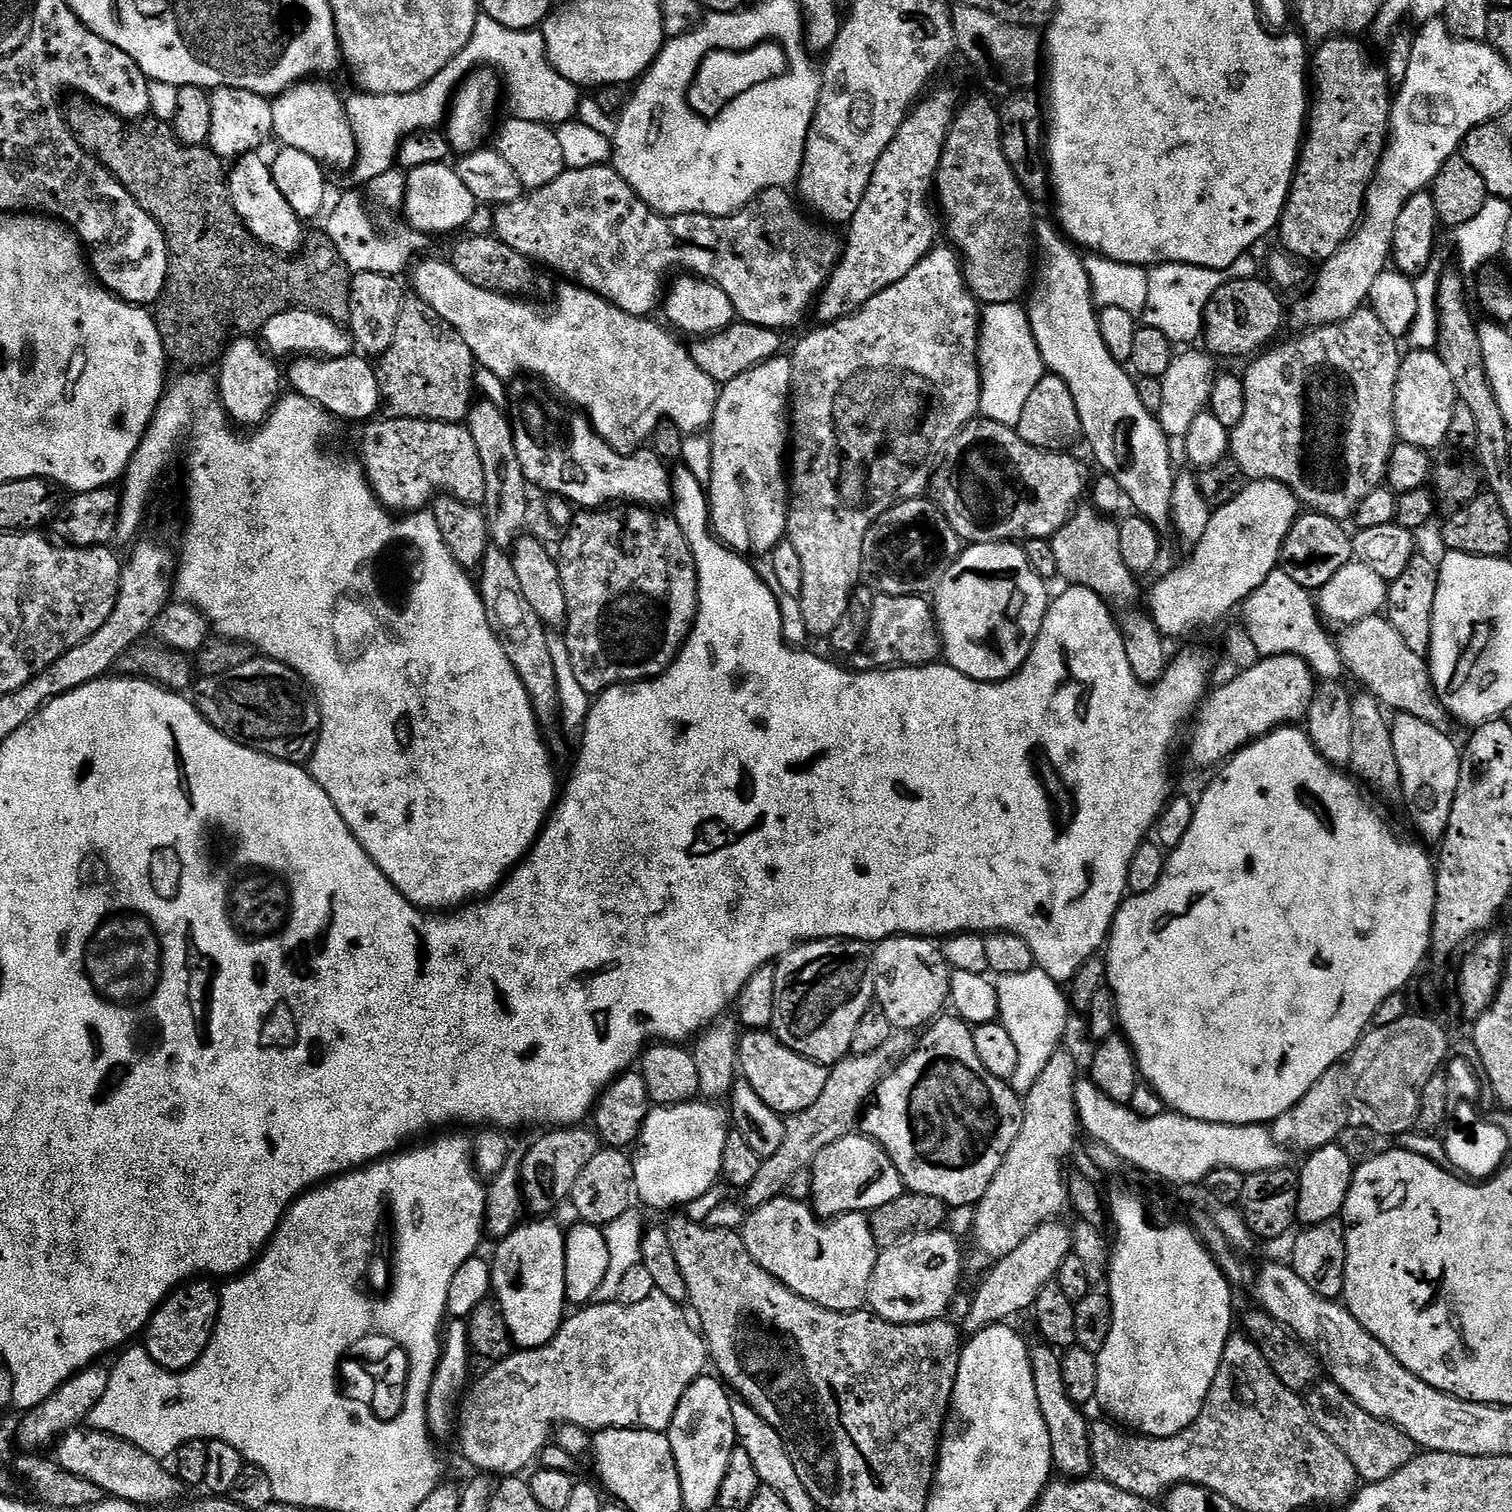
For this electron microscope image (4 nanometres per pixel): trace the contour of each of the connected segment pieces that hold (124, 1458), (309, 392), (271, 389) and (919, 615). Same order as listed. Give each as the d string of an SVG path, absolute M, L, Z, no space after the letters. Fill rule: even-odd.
M84 1426L77 1428L75 1432L68 1432L65 1436L60 1437L54 1448L54 1459L70 1474L78 1474L78 1478L86 1478L86 1482L94 1482L94 1486L101 1488L108 1496L117 1496L141 1506L147 1506L147 1504L167 1506L179 1501L183 1497L180 1495L186 1492L185 1485L181 1484L180 1479L169 1469L167 1472L164 1469L165 1465L155 1456L146 1454L146 1450L142 1450L117 1436L111 1436L105 1432L94 1432Z
M353 354L342 358L296 358L286 368L286 380L293 384L295 395L310 398L322 406L328 415L340 420L368 422L381 411L382 401L375 367L363 355Z
M248 334L233 339L225 348L224 355L219 361L218 391L229 417L237 425L245 424L248 427L245 429L255 429L263 424L268 419L268 415L276 409L276 404L282 395L282 389L280 389L282 368L275 363L279 364L266 351L265 345Z
M877 595L874 610L870 614L870 630L864 640L862 656L872 666L919 666L937 663L942 656L942 637L933 605L922 596Z

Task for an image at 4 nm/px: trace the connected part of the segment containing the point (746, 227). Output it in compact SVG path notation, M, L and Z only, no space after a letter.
M615 167L568 168L549 185L499 205L495 209L495 231L499 240L529 261L561 272L565 281L597 292L631 316L651 317L652 311L661 307L666 295L666 281L677 270L683 270L718 285L730 298L743 323L785 330L802 323L807 312L809 315L840 261L842 251L841 237L836 237L831 227L815 219L807 220L805 209L790 193L788 188L771 188L758 194L741 212L732 216L682 214L666 217L655 212L617 174Z

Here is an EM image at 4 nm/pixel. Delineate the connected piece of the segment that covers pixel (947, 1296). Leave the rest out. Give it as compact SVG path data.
M948 1230L903 1240L877 1255L874 1274L868 1283L867 1307L873 1316L891 1324L925 1324L928 1320L947 1317L948 1307L960 1288L963 1268L960 1244Z

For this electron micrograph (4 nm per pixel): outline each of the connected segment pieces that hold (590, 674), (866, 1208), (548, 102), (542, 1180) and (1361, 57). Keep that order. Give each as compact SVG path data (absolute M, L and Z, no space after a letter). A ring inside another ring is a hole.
M612 506L607 510L580 510L572 517L571 524L567 525L566 531L568 532L564 536L564 541L560 544L560 556L558 554L558 563L561 574L562 590L565 591L566 606L568 607L568 618L566 623L566 631L564 640L568 643L568 656L572 659L572 676L574 679L575 687L582 689L589 698L595 698L600 695L601 692L605 692L607 688L614 688L617 684L635 684L641 680L653 680L655 676L661 676L663 672L668 671L668 667L676 661L677 656L680 655L680 650L683 648L685 642L688 640L688 635L692 632L692 627L696 625L696 614L700 607L698 602L698 582L700 579L696 577L696 563L692 557L692 547L688 544L688 539L684 537L684 532L678 526L675 515L669 514L664 510L653 510L647 506Z
M863 1134L844 1136L834 1146L826 1146L810 1169L812 1180L811 1207L821 1218L845 1216L851 1212L871 1214L878 1206L894 1202L904 1195L904 1180L898 1174L894 1162L888 1157L881 1144Z
M482 14L476 20L470 42L466 42L464 49L446 67L438 70L438 74L434 74L434 78L430 78L426 86L410 94L360 92L355 94L356 96L347 97L344 109L354 130L356 143L356 163L352 165L350 175L358 183L368 186L371 185L373 174L386 174L386 170L393 168L393 161L384 156L368 156L368 152L384 152L388 148L390 157L396 158L405 136L428 129L439 129L449 115L456 89L470 73L485 66L495 70L502 77L506 108L508 104L509 113L513 117L559 126L567 124L577 115L582 97L581 89L562 74L558 74L558 70L548 61L543 31L519 32ZM384 104L388 104L388 109L384 109Z
M569 1126L545 1132L548 1133L541 1140L527 1147L520 1172L520 1190L528 1194L533 1188L552 1204L560 1204L563 1200L565 1203L571 1197L574 1182L578 1182L578 1174L582 1174L586 1162L590 1162L590 1158L600 1152L602 1141L588 1126Z
M1334 36L1331 40L1323 41L1320 48L1314 52L1314 99L1310 104L1310 131L1306 136L1306 143L1302 148L1302 155L1298 161L1295 177L1292 181L1292 191L1288 194L1288 203L1284 214L1280 218L1278 233L1285 249L1301 261L1317 260L1323 262L1341 248L1354 235L1364 214L1364 199L1368 197L1368 187L1376 177L1376 168L1380 165L1380 159L1384 157L1384 150L1388 146L1390 135L1390 121L1392 119L1392 105L1394 101L1394 88L1389 81L1385 69L1378 63L1372 64L1372 56L1359 44L1359 39L1350 36Z

